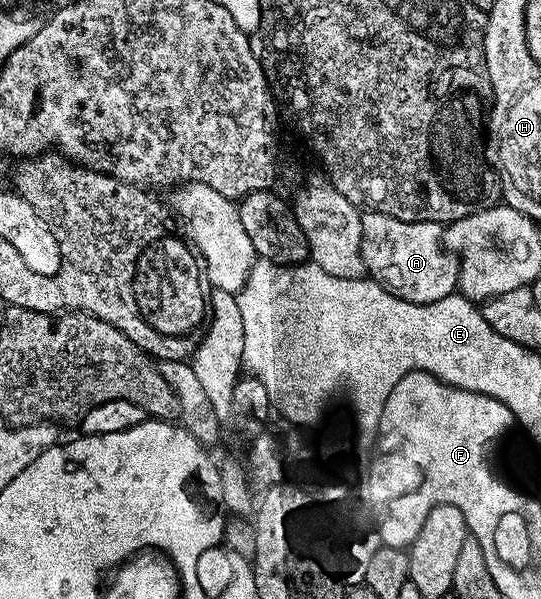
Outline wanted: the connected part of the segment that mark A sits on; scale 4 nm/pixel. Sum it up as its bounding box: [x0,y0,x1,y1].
[361,210,459,304]

